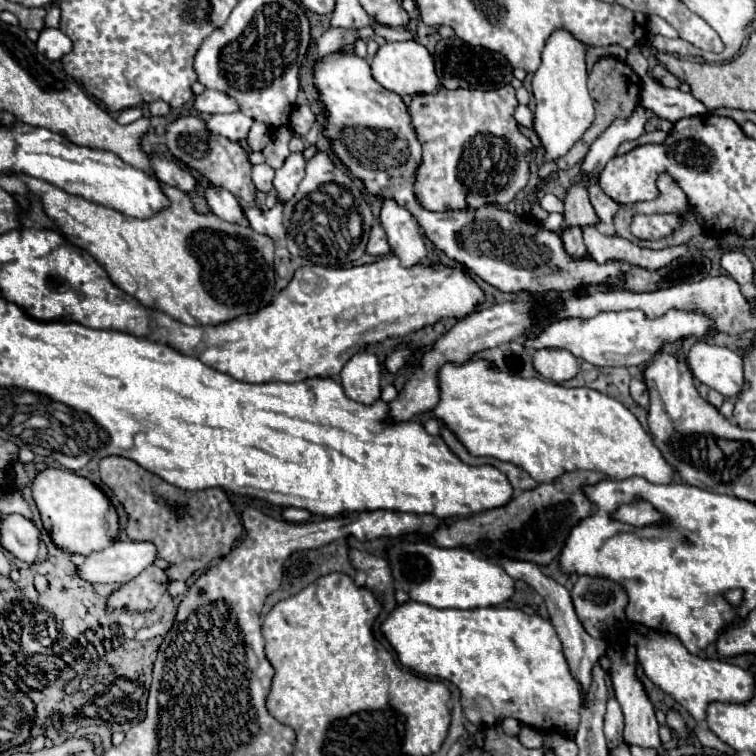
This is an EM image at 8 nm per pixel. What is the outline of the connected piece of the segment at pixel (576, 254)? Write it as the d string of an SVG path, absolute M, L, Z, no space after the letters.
M563 228L563 244L565 244L565 250L573 256L573 258L581 258L581 256L587 256L587 250L585 250L585 244L583 244L583 238L581 238L581 228Z

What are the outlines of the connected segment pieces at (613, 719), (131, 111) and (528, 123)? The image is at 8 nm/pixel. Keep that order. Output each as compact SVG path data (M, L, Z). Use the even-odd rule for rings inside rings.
M608 699L604 717L604 733L608 740L609 749L620 745L623 741L624 716L617 700Z
M137 106L137 108L127 108L127 110L123 110L121 114L119 114L119 118L117 118L117 122L119 124L131 124L131 122L135 122L135 120L139 120L143 116L143 110Z
M519 106L515 110L515 120L525 128L533 128L533 112L529 110L529 106Z

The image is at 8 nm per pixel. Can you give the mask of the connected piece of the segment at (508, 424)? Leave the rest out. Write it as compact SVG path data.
M465 360L463 364L443 364L439 368L439 404L433 408L435 418L449 428L473 456L493 456L527 470L537 482L551 482L565 470L597 470L615 480L641 476L655 484L667 484L673 468L653 446L651 436L637 418L615 398L593 388L565 388L539 378L521 378L505 374L489 360Z

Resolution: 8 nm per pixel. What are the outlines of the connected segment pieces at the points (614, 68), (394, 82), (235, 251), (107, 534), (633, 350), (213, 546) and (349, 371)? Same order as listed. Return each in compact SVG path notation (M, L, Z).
M599 58L593 66L593 70L589 72L589 94L593 98L593 106L595 106L595 120L593 124L587 128L587 132L575 142L575 146L571 148L571 152L567 152L567 156L559 158L557 160L557 166L561 170L567 170L571 166L575 166L579 160L583 160L583 156L587 154L591 142L615 120L615 118L627 118L631 116L633 108L637 106L639 102L639 88L641 88L641 78L625 64L625 62L619 62L617 58Z
M407 40L407 42L385 42L377 54L373 56L371 62L371 72L373 78L387 90L399 94L399 96L413 96L413 94L429 94L435 92L439 86L439 78L435 74L435 62L429 54L429 50L417 42L417 40Z
M19 176L33 194L37 194L45 206L45 212L65 232L67 240L79 248L85 248L109 274L109 278L123 292L135 296L145 306L155 306L165 314L173 316L183 324L219 324L245 312L255 312L269 304L275 294L275 272L273 272L273 250L275 240L255 232L243 224L231 224L213 212L195 212L191 198L177 188L165 186L165 194L171 198L171 206L153 218L137 220L117 210L87 202L81 196L71 196L61 188L25 176Z
M47 468L33 480L33 500L41 512L43 528L49 532L57 548L69 554L89 556L113 544L119 536L119 514L109 498L87 478L71 470Z
M625 310L625 312L601 312L589 320L567 318L549 324L533 338L525 338L525 348L567 348L573 356L583 358L593 366L643 366L653 354L665 344L675 342L679 338L697 336L701 338L711 330L711 320L683 310L669 310L665 316L657 320L645 318L641 310Z
M121 456L103 458L99 464L99 472L101 472L103 484L107 484L113 490L117 500L127 510L127 516L129 516L127 534L129 534L129 538L131 540L151 538L151 542L157 546L159 558L163 558L171 564L171 568L167 568L167 576L171 580L187 580L193 572L205 568L211 560L227 556L227 552L231 552L231 548L235 546L235 542L243 534L243 524L241 524L239 516L235 514L233 504L223 488L207 488L207 490L199 490L199 492L187 492L187 490L181 490L177 486L167 484L163 478L143 470L133 460L127 460Z
M357 352L341 370L345 396L371 406L381 396L381 364L375 354Z

